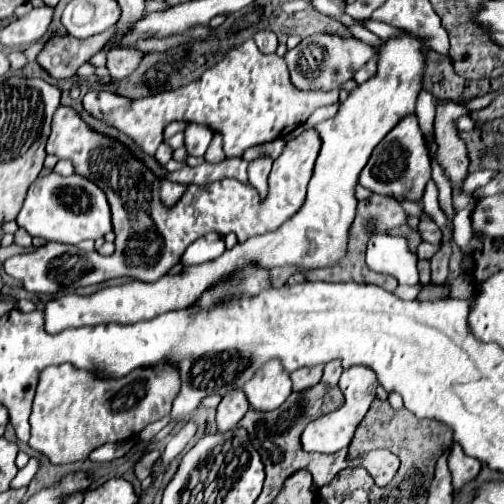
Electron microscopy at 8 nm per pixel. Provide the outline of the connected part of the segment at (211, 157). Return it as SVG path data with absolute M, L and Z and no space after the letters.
M214 135L214 139L212 139L212 143L210 143L204 159L206 159L208 163L220 163L220 161L226 159L226 155L224 155L224 151L222 151L222 137L220 137L220 135Z

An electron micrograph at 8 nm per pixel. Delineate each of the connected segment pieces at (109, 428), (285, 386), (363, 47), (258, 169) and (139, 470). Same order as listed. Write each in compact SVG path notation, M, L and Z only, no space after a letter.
M70 363L46 367L40 373L38 387L36 387L34 407L30 415L32 435L28 445L34 451L48 457L52 465L84 461L94 449L102 447L104 443L134 439L146 425L168 415L172 409L176 391L178 391L178 371L174 371L174 367L166 367L166 371L150 371L150 369L132 371L122 379L106 379L106 381L94 379L94 375L86 375L86 371L74 371Z
M272 359L270 363L264 363L244 385L244 393L254 409L272 411L288 399L292 393L292 381L282 363Z
M316 33L306 39L302 39L292 51L284 55L292 83L300 89L310 89L310 87L322 87L322 89L340 89L340 85L352 75L366 65L372 57L376 55L376 47L356 39L356 37L340 37L340 35L326 35L326 33Z
M256 159L248 167L248 179L254 187L258 187L261 201L268 195L268 173L272 169L272 159Z
M152 451L152 453L144 455L144 457L136 463L136 477L138 477L140 481L146 479L146 477L152 473L152 467L154 467L154 463L158 461L158 457L160 457L160 453L158 453L158 451Z

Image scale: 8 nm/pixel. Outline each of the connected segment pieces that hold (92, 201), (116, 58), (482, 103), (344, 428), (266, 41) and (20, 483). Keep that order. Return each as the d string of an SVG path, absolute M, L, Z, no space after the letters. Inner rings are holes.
M54 171L44 177L38 177L30 185L22 211L16 217L16 223L18 227L26 229L30 237L40 237L44 241L56 241L68 245L76 245L84 239L96 241L104 233L112 231L110 205L106 203L104 191L76 173L70 177L62 177Z
M112 49L106 53L106 69L110 73L112 81L118 81L126 75L130 75L138 63L142 61L142 53L134 49Z
M491 92L482 97L474 98L467 102L465 106L471 111L478 111L488 106L491 103L491 101L493 101L496 98L496 95L498 94L498 92Z
M356 365L356 367L348 367L348 369L344 369L338 387L340 387L342 393L344 393L346 403L344 403L340 409L328 413L326 417L318 417L316 421L308 423L308 427L306 427L304 433L302 433L302 449L304 449L304 451L336 453L336 451L348 447L350 441L352 441L352 437L354 437L358 423L362 421L362 417L364 417L366 411L370 409L370 403L372 403L374 397L376 397L378 379L376 379L374 371L370 371L368 367Z
M260 31L254 35L254 41L262 53L274 53L278 47L278 39L272 31Z
M32 457L32 459L30 459L30 463L28 463L24 469L20 469L20 471L18 471L18 475L12 479L12 489L26 487L26 485L30 483L30 479L34 477L34 473L38 471L38 467L40 467L38 457Z

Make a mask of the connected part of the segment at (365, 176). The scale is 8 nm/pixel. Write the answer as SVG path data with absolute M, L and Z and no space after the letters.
M416 115L402 119L402 123L398 123L398 127L390 131L390 135L386 135L386 139L374 149L374 155L360 173L362 187L370 189L372 193L404 195L410 201L422 199L422 191L428 181L430 181L430 151L420 133Z

